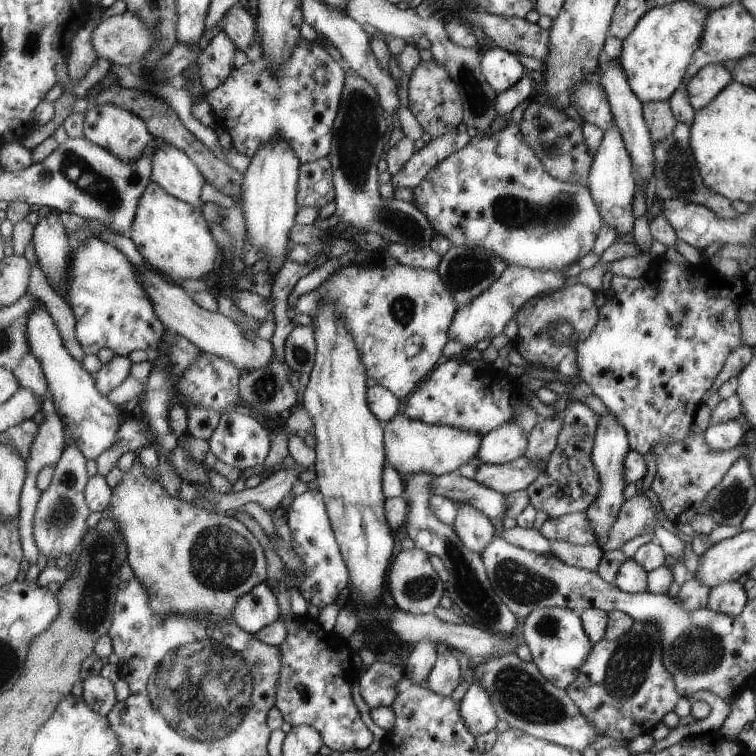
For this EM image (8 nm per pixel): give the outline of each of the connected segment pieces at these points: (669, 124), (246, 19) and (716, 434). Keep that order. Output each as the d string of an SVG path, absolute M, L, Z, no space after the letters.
M668 101L645 102L643 104L643 115L654 147L668 138L679 123L674 118Z
M236 4L227 10L223 20L223 30L227 32L236 48L246 52L252 46L257 24L248 11Z
M736 418L725 423L709 425L703 434L708 446L726 452L746 438L748 428L742 418Z

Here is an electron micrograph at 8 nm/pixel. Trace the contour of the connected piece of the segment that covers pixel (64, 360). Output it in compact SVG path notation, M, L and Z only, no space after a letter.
M46 305L38 307L32 313L28 336L31 352L43 362L55 403L67 424L67 442L74 440L89 460L96 461L108 448L116 444L116 431L120 428L117 404L100 392L95 375L66 346L62 331Z

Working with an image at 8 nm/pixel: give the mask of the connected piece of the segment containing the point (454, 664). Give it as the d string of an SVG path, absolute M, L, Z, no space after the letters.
M446 643L437 644L437 659L425 684L431 691L445 697L450 697L460 684L460 664Z

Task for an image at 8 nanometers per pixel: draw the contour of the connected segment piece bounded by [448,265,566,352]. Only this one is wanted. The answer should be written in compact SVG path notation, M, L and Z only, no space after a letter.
M508 265L503 273L489 286L488 289L475 296L468 304L458 308L454 320L448 330L449 340L457 340L467 351L475 347L477 342L484 338L492 340L502 333L506 323L522 308L532 297L552 288L560 288L565 280L564 270L539 271L528 267Z

